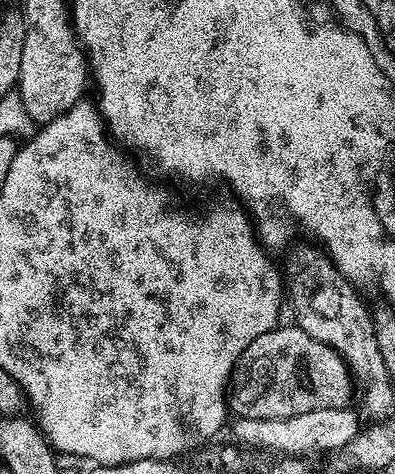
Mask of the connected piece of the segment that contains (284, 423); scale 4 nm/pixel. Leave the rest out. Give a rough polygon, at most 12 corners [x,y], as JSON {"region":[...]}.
{"region":[[352,407],[289,419],[238,417],[240,445],[285,456],[336,452],[361,423]]}

